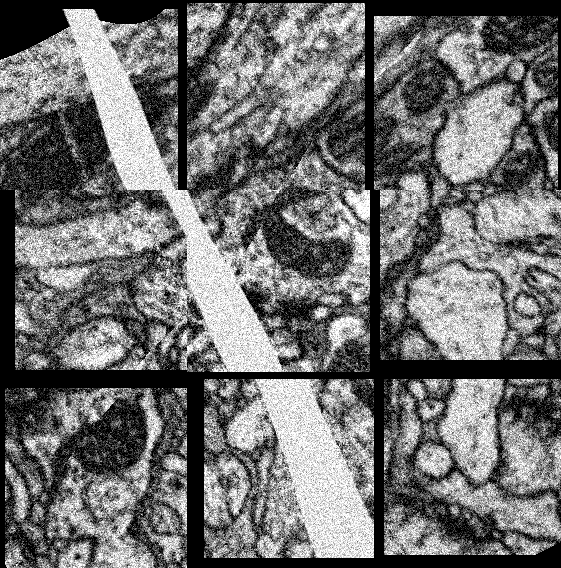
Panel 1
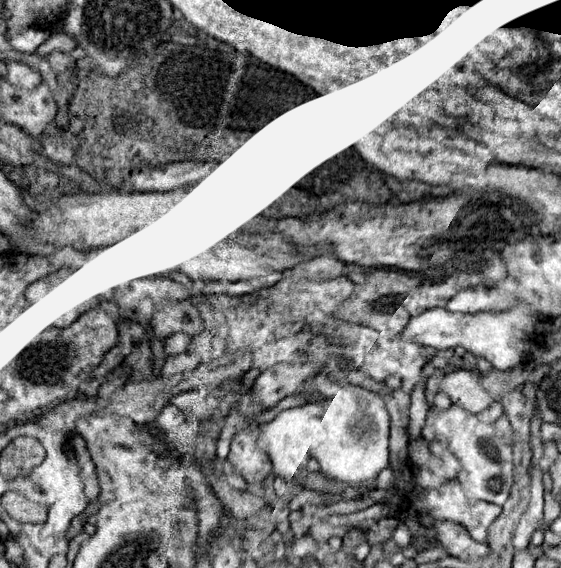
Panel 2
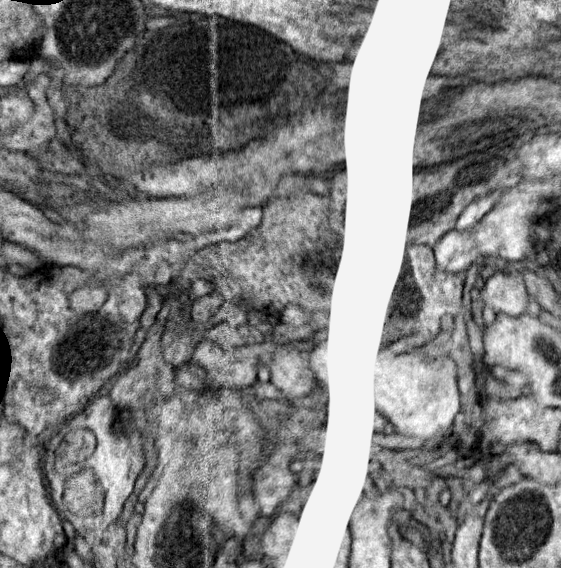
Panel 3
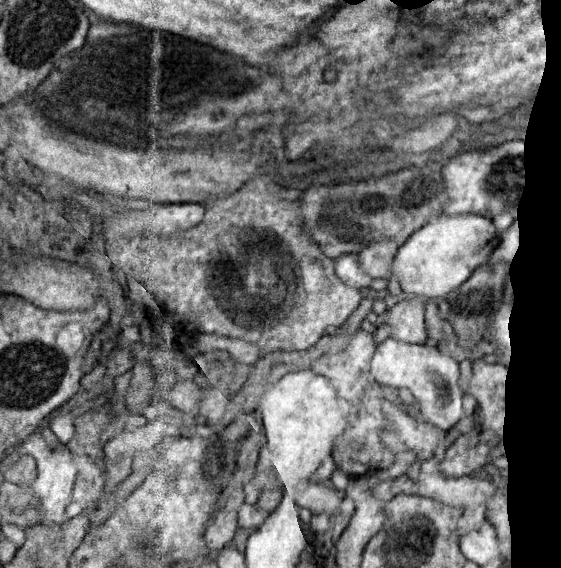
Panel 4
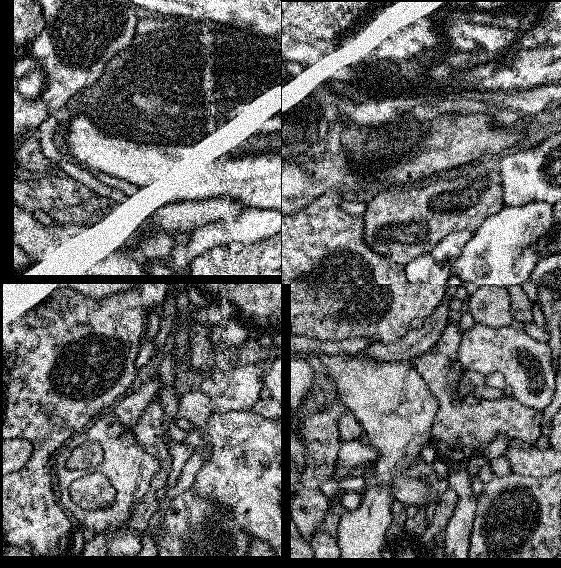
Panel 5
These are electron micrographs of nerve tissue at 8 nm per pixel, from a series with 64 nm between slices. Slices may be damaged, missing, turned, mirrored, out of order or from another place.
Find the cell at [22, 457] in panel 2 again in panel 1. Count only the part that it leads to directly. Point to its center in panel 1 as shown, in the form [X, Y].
[165, 520]

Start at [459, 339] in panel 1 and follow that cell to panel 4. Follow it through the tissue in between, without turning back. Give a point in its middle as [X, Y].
[302, 413]

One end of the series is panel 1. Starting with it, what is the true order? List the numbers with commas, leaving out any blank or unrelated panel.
1, 4, 5, 3, 2

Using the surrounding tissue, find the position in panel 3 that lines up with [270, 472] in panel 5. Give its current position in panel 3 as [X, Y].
[248, 460]

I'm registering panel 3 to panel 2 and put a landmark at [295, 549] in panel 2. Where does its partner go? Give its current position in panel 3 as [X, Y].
[382, 502]

